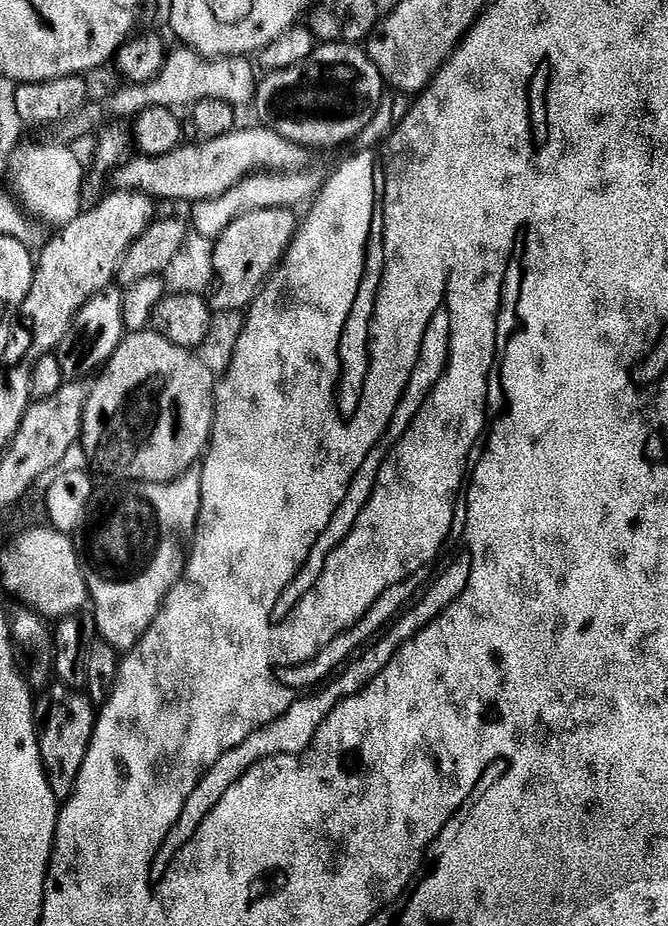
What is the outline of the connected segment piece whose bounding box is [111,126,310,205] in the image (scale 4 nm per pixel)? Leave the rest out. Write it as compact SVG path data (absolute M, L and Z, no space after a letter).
M255 126L256 128L237 127L235 132L230 134L222 134L222 138L210 138L209 140L201 139L200 144L181 143L179 148L170 150L170 154L162 154L161 156L145 156L136 154L136 157L125 159L111 173L113 189L121 188L127 192L144 192L147 196L151 196L153 201L174 200L183 202L188 200L189 205L199 204L202 200L213 200L222 194L226 194L231 188L237 188L247 176L255 176L257 174L279 174L282 172L302 172L309 167L310 156L309 149L304 148L301 144L290 142L286 138L282 138L282 134L278 134L274 130L263 126Z

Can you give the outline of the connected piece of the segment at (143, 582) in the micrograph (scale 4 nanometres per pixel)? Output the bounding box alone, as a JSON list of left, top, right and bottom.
[82,466,202,654]

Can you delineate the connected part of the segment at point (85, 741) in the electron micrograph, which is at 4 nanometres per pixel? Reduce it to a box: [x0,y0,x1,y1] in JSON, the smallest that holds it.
[38,682,98,802]

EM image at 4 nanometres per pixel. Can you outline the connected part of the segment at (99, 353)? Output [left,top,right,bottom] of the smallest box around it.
[54,286,126,382]

